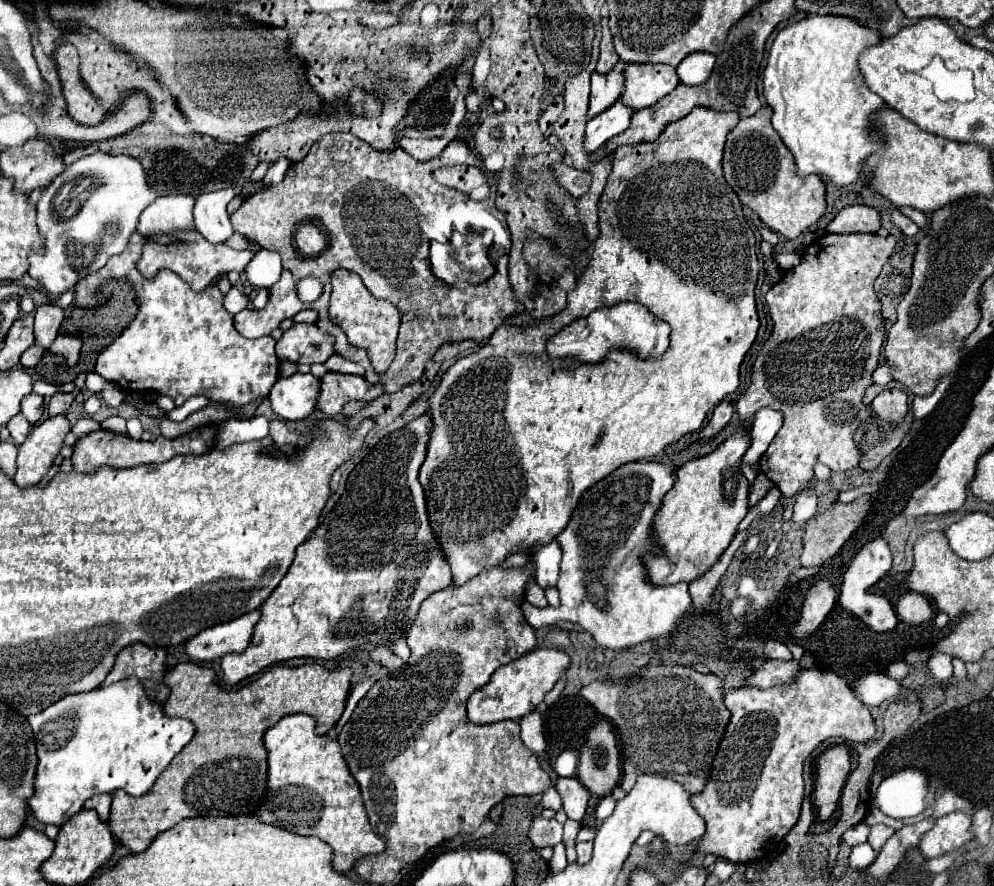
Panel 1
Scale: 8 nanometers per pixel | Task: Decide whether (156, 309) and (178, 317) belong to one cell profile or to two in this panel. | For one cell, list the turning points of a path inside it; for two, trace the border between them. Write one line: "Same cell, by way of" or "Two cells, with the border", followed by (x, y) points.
Same cell, by way of (177, 319)

